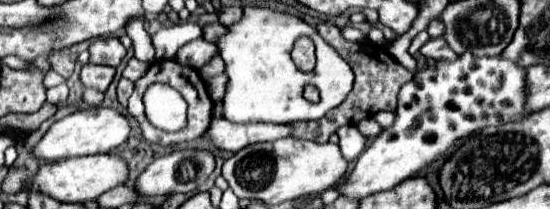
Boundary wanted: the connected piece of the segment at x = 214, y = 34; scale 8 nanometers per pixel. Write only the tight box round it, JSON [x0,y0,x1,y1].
[203,23,227,43]

